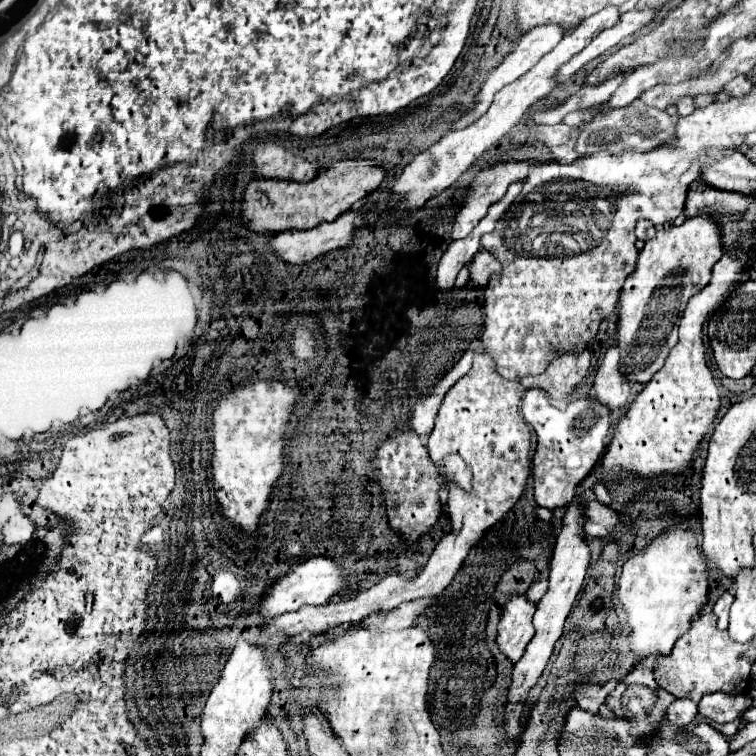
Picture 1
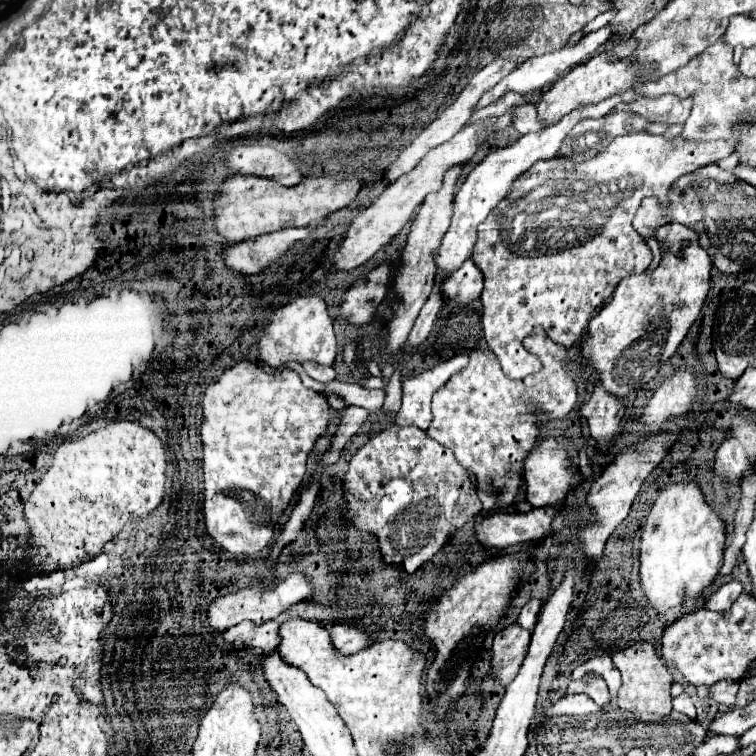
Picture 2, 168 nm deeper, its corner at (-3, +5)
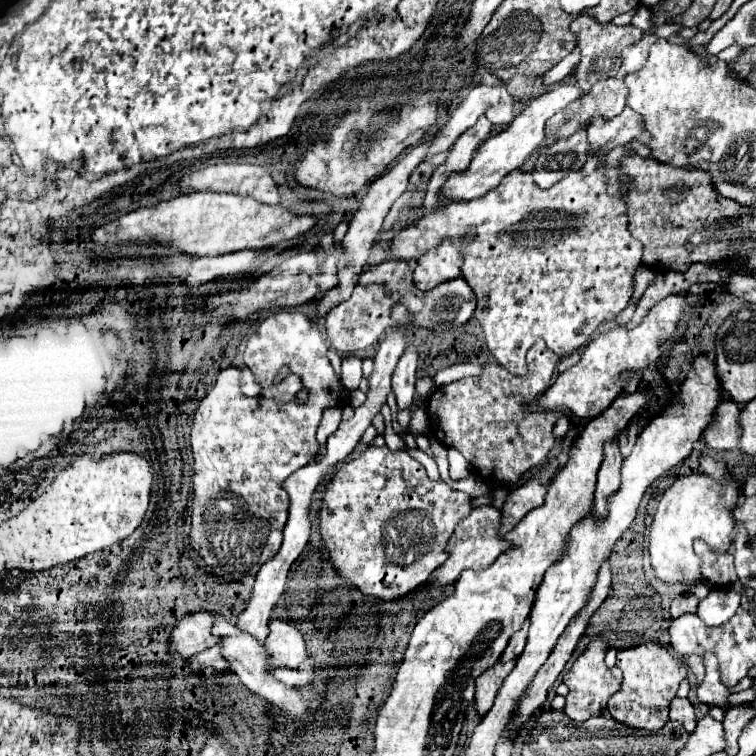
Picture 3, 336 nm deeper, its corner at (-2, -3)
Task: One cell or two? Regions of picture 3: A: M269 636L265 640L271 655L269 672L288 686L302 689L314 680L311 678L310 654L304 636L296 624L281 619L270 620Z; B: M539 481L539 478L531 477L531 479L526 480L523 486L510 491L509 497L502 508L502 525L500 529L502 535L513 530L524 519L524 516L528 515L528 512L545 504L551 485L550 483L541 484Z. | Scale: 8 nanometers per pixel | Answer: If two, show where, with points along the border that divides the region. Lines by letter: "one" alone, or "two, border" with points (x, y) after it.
A: two, border (309, 660), (303, 661), (294, 668), (282, 665), (271, 666)
B: one

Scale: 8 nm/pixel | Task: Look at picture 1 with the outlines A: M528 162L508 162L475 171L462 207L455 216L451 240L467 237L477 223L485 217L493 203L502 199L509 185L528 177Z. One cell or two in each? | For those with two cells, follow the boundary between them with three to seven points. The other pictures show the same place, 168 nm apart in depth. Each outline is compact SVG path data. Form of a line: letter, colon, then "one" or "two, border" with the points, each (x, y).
A: one

